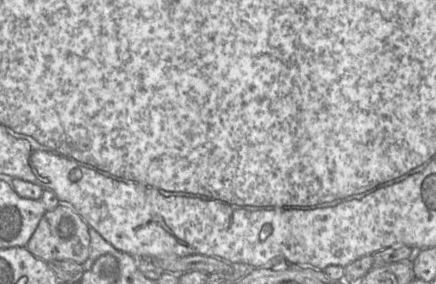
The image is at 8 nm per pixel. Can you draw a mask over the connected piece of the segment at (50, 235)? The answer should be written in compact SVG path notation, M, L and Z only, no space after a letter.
M59 203L56 208L44 213L25 247L45 262L72 260L83 264L90 253L89 226L74 209Z

